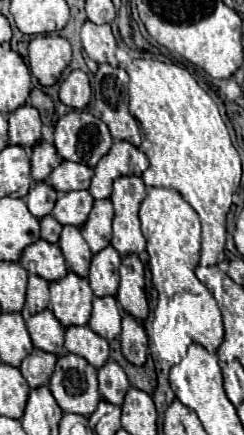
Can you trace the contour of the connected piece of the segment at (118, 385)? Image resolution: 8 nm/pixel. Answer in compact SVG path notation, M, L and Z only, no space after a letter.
M108 361L106 365L102 365L102 369L98 369L98 381L100 381L100 395L114 405L122 405L130 381L116 361Z

